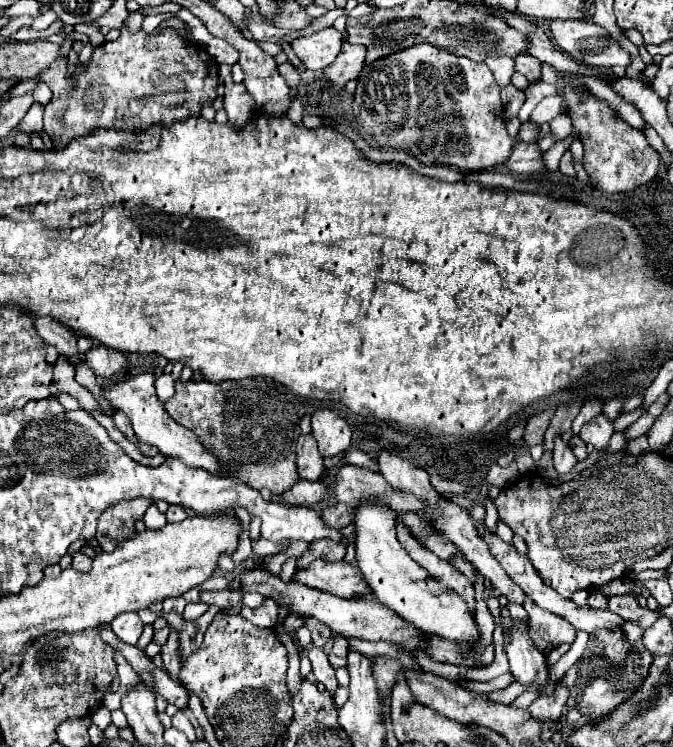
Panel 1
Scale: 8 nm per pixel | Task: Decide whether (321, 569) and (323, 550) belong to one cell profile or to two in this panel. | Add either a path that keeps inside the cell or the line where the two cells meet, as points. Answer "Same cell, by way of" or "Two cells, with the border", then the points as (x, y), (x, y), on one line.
Two cells, with the border (296, 571), (301, 572), (302, 570), (305, 570), (306, 568), (308, 568), (308, 566), (311, 566), (311, 563), (314, 562), (314, 560), (343, 560)

